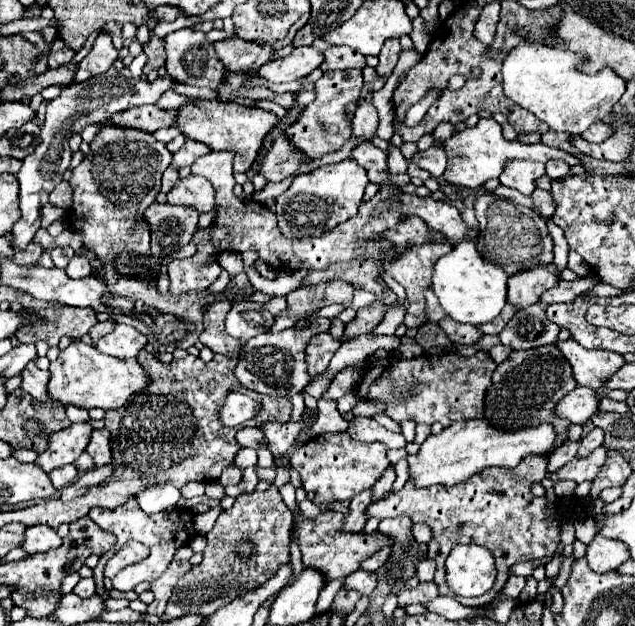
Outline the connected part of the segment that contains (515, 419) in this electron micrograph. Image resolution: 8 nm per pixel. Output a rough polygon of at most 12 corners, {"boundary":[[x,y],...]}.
{"boundary":[[555,344],[511,352],[493,372],[485,420],[503,432],[571,424],[575,386]]}

